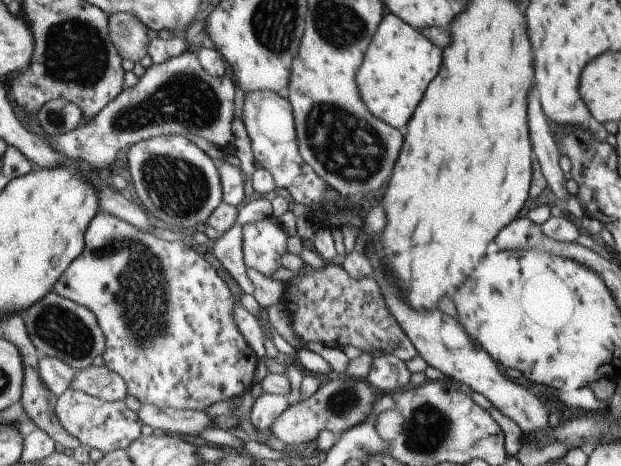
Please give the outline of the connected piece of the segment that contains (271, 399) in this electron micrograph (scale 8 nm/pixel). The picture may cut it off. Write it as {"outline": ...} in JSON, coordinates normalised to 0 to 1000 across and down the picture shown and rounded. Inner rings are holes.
{"outline":[[[422,845],[411,856],[403,878],[403,908],[424,933],[438,940],[435,916],[444,895],[464,873],[462,848]]]}

